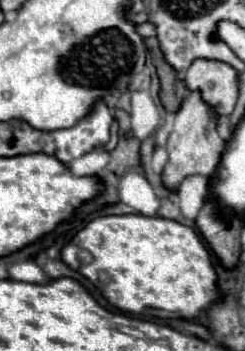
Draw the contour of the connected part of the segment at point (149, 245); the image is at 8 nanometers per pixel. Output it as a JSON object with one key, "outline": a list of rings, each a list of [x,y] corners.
{"outline":[[[124,214],[100,216],[90,220],[62,248],[62,262],[88,278],[96,290],[118,310],[132,314],[152,314],[158,318],[194,318],[216,300],[216,272],[210,262],[210,252],[196,232],[176,220],[160,216]]]}

